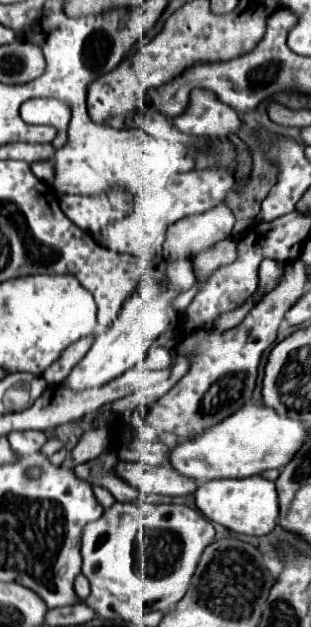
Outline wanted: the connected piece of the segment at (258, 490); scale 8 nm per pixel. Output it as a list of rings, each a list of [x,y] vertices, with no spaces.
[[[254,476],[240,480],[210,480],[202,484],[196,492],[196,506],[210,520],[232,532],[248,534],[248,536],[266,536],[274,530],[280,508],[278,508],[278,492],[274,482]]]

